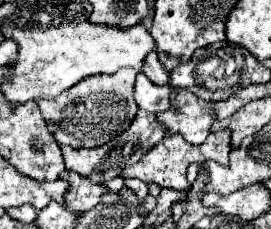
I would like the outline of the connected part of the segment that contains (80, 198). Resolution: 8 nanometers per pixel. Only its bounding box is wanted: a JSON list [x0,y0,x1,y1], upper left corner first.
[59,171,107,213]

